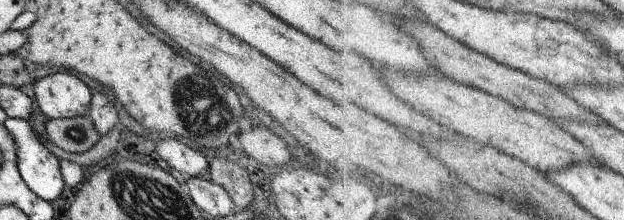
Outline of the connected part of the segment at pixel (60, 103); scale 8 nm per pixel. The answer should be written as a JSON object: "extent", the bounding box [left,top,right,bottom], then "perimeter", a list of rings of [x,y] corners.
{"extent":[33,71,93,120],"perimeter":[[[56,71],[33,83],[34,101],[47,120],[84,117],[93,91],[67,71]]]}

